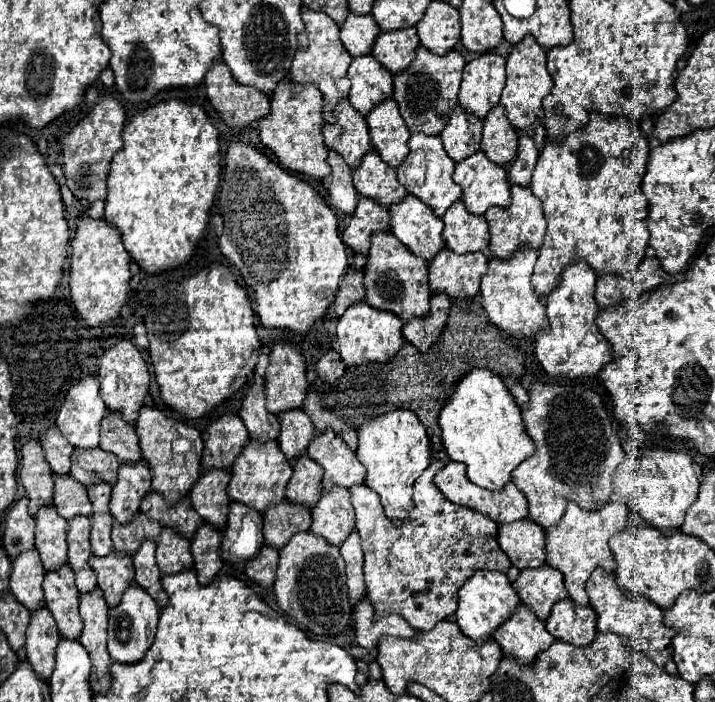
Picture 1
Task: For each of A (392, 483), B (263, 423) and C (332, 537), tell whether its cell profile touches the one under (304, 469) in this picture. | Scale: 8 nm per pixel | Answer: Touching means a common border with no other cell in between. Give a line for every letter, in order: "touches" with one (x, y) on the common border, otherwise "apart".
A: apart
B: apart
C: touches (317, 500)

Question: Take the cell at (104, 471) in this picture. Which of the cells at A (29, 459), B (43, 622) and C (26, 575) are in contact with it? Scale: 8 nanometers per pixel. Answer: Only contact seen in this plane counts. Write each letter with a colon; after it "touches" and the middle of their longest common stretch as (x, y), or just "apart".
A: apart
B: apart
C: apart

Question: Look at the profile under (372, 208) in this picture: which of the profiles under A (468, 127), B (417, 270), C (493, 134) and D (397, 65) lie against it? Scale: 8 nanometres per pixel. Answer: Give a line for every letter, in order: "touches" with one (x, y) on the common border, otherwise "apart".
A: apart
B: touches (370, 239)
C: apart
D: apart

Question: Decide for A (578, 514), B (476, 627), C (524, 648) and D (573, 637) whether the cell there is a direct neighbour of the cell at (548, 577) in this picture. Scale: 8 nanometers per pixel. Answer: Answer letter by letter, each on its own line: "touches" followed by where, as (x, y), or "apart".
A: touches (562, 578)
B: touches (516, 594)
C: touches (533, 612)
D: touches (554, 605)

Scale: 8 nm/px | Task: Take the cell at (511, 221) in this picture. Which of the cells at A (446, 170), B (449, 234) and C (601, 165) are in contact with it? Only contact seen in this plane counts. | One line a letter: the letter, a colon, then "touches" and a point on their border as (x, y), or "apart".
A: apart
B: touches (488, 232)
C: touches (543, 214)

